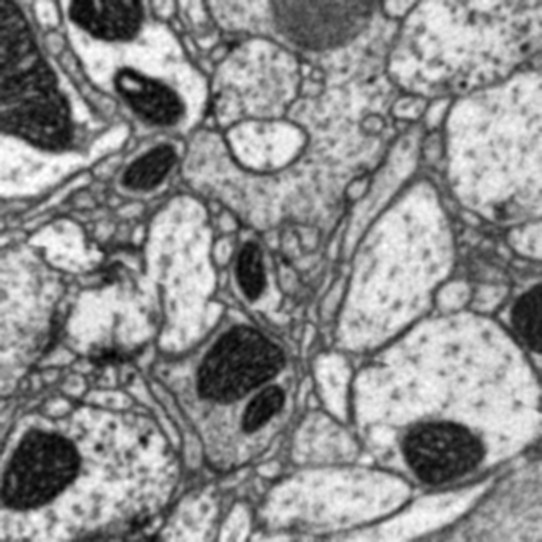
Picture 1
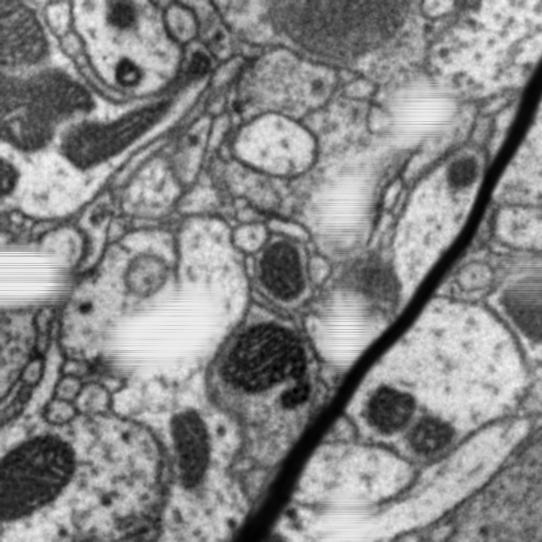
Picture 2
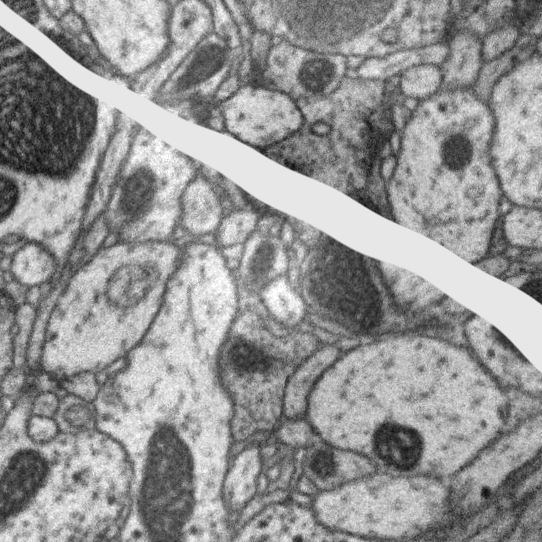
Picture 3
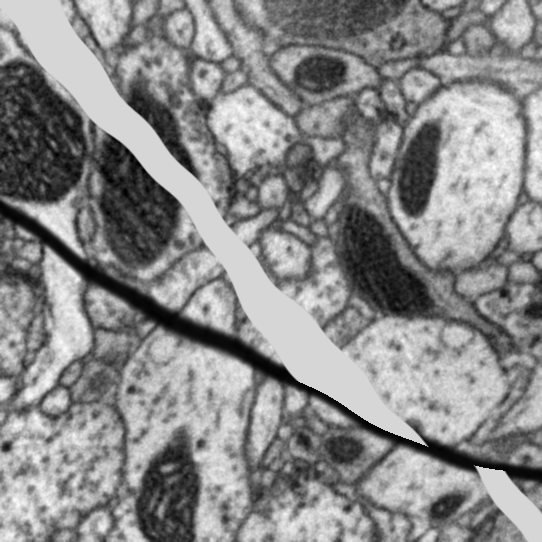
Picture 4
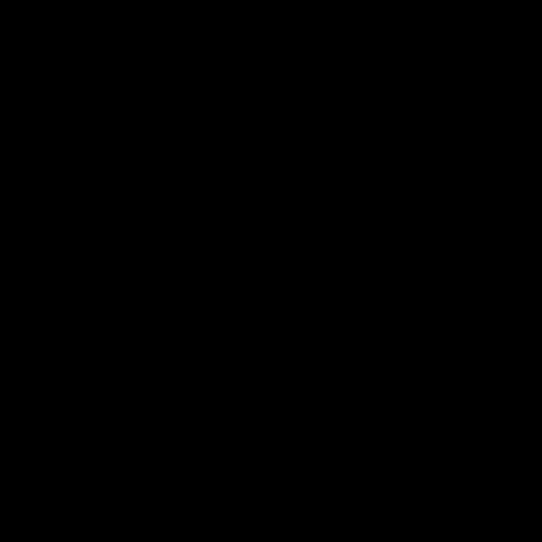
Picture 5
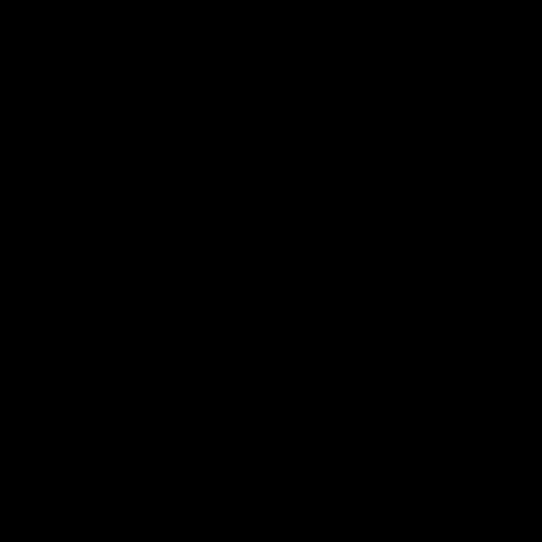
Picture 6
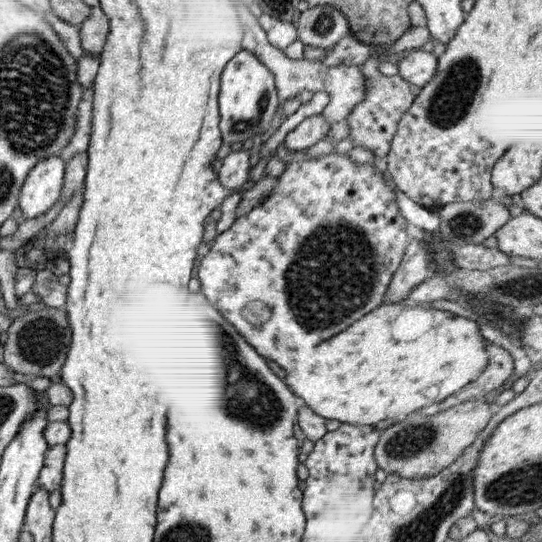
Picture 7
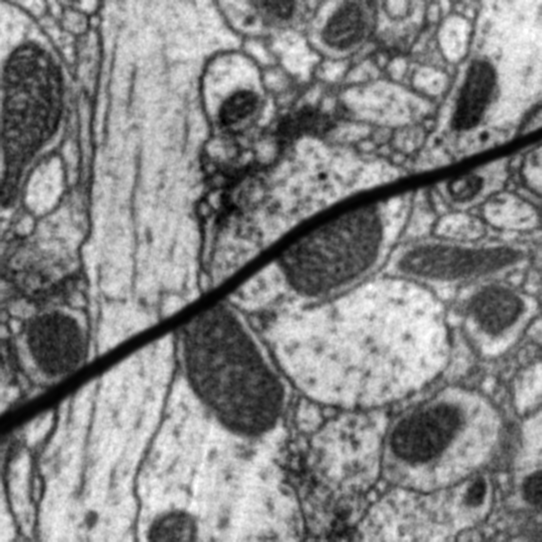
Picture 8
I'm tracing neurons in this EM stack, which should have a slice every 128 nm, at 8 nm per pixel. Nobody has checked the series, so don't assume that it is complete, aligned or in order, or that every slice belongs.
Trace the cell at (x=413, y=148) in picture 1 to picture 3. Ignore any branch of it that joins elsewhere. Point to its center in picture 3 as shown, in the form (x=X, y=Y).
(x=465, y=52)

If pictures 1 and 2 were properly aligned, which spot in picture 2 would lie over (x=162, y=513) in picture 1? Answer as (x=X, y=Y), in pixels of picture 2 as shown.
(x=163, y=527)

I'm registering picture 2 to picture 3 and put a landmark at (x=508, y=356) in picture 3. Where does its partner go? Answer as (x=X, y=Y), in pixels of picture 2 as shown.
(x=523, y=321)

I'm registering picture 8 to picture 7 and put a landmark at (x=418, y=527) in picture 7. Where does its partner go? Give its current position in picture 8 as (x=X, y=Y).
(x=421, y=536)

